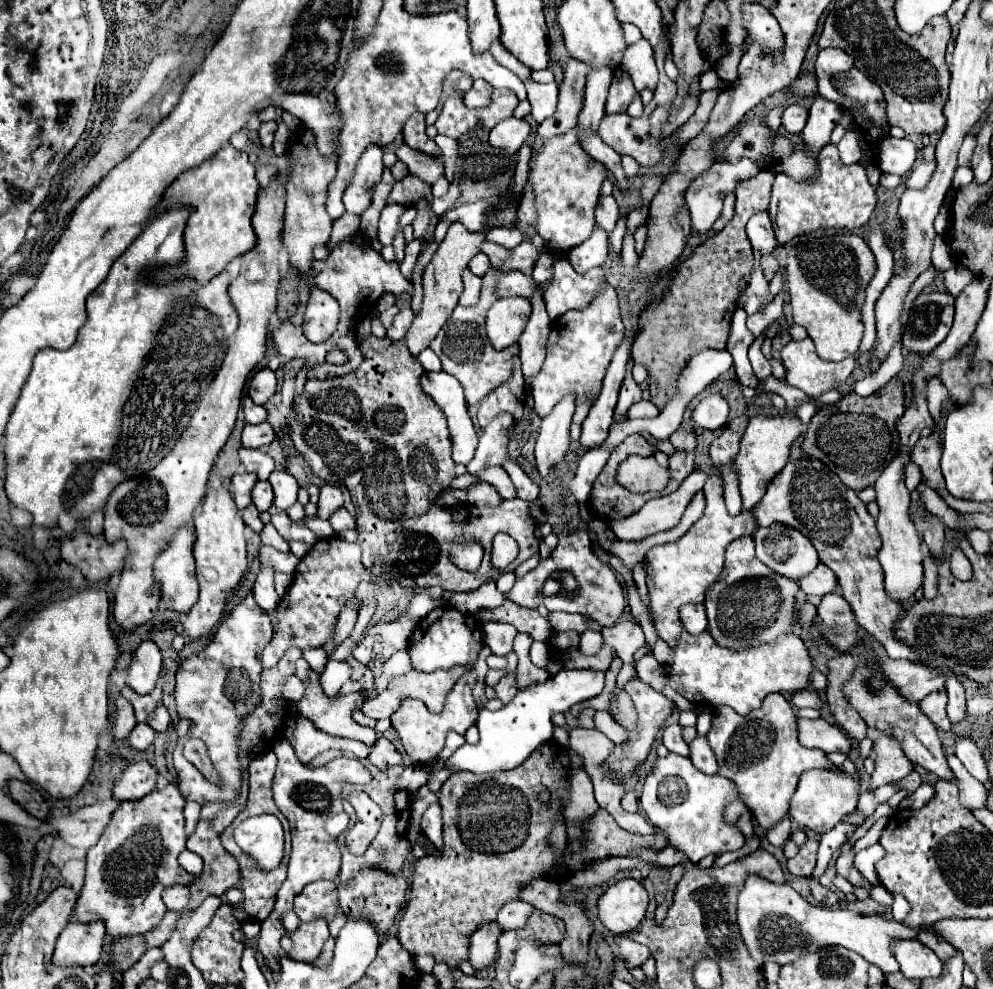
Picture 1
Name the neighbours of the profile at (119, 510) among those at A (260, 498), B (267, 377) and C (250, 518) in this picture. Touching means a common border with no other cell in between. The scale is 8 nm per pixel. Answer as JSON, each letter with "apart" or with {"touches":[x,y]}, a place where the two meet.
{"A":"apart","B":{"touches":[246,386]},"C":"apart"}

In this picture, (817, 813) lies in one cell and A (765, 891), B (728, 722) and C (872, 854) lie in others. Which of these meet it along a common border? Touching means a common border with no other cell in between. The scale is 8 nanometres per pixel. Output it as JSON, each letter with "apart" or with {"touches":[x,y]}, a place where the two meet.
{"A":"apart","B":{"touches":[798,783]},"C":"apart"}

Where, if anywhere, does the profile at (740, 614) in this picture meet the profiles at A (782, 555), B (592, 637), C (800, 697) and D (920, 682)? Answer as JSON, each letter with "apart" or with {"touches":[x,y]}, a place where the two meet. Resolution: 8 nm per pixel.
{"A":{"touches":[768,566]},"B":"apart","C":"apart","D":"apart"}

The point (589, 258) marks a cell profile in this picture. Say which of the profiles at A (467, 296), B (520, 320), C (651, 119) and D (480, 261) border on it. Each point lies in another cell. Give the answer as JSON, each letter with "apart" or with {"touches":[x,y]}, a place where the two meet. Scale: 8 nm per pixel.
{"A":"apart","B":"apart","C":"apart","D":"apart"}

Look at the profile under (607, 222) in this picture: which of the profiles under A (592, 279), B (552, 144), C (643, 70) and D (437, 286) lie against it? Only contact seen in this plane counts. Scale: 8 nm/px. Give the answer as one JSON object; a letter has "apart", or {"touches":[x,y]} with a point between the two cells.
{"A":"apart","B":{"touches":[594,210]},"C":"apart","D":"apart"}

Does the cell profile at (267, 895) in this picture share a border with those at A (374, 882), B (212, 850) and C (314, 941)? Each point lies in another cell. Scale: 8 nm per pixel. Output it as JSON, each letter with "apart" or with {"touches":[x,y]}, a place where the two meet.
{"A":"apart","B":{"touches":[233,857]},"C":"apart"}

